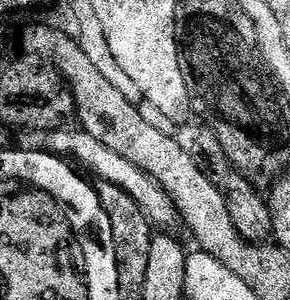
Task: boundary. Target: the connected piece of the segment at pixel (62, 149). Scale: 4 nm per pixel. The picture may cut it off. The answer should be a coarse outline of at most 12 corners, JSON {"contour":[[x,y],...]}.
{"contour":[[74,127],[23,132],[21,148],[73,159],[119,185],[151,226],[180,218],[165,191],[128,159]]}

